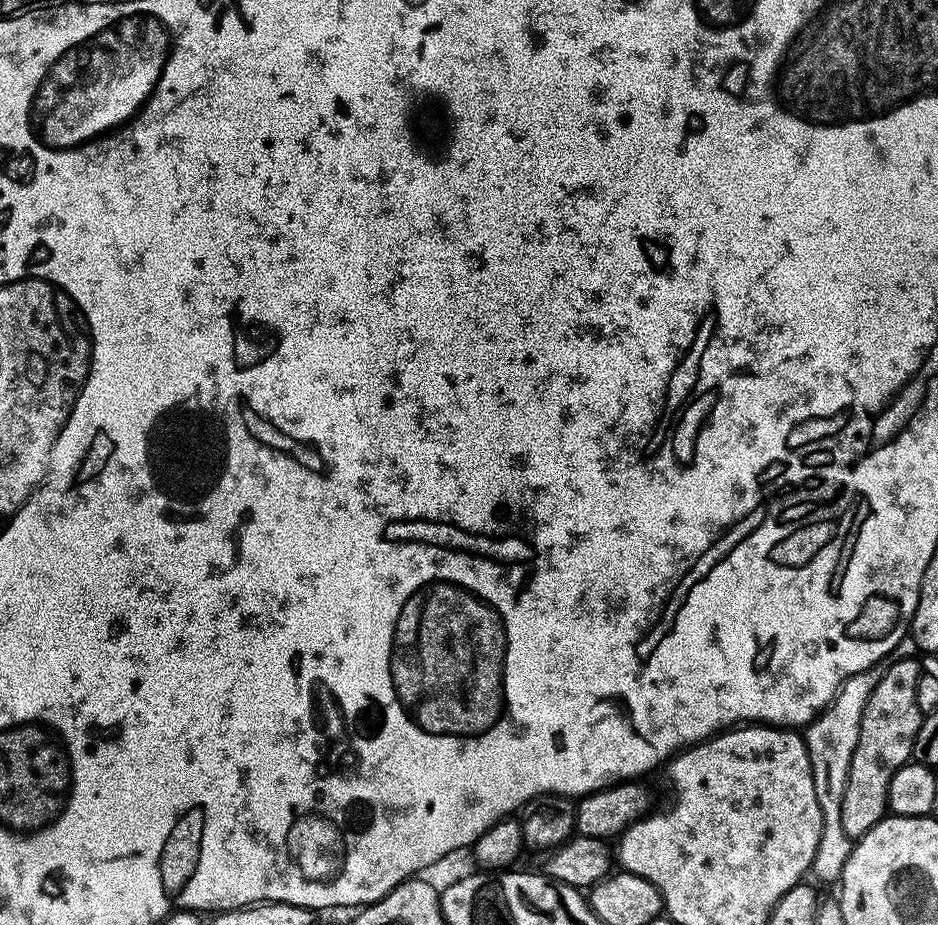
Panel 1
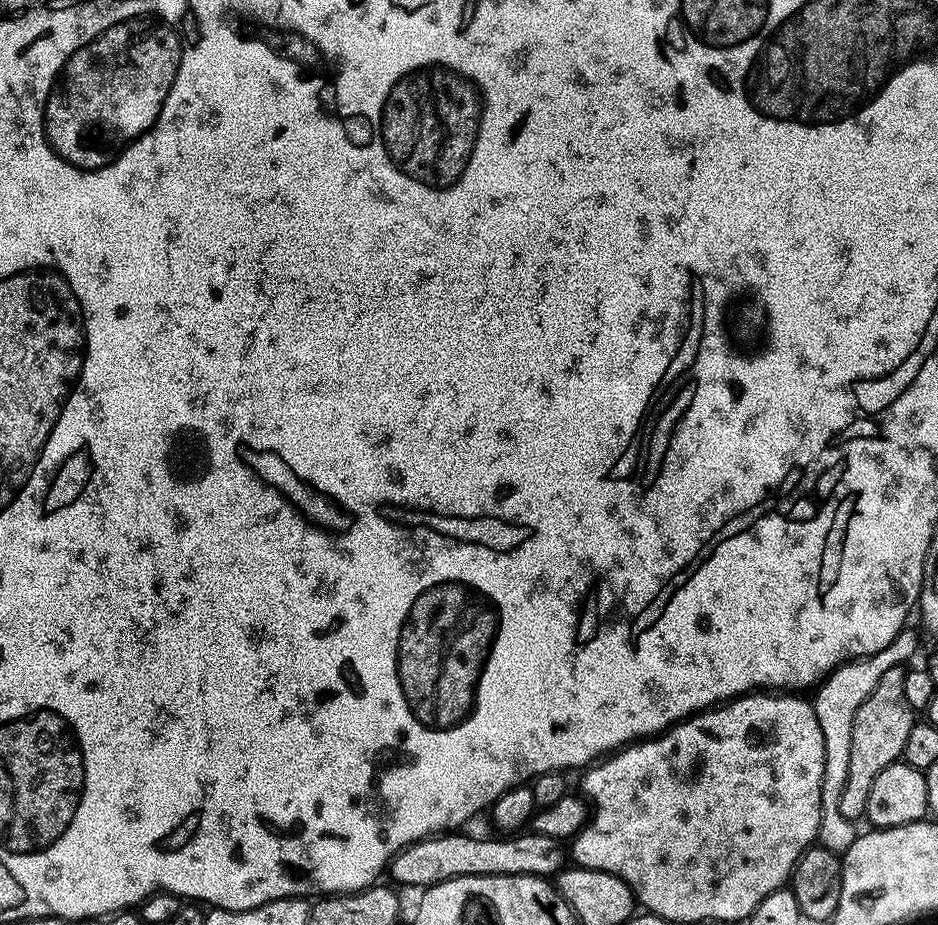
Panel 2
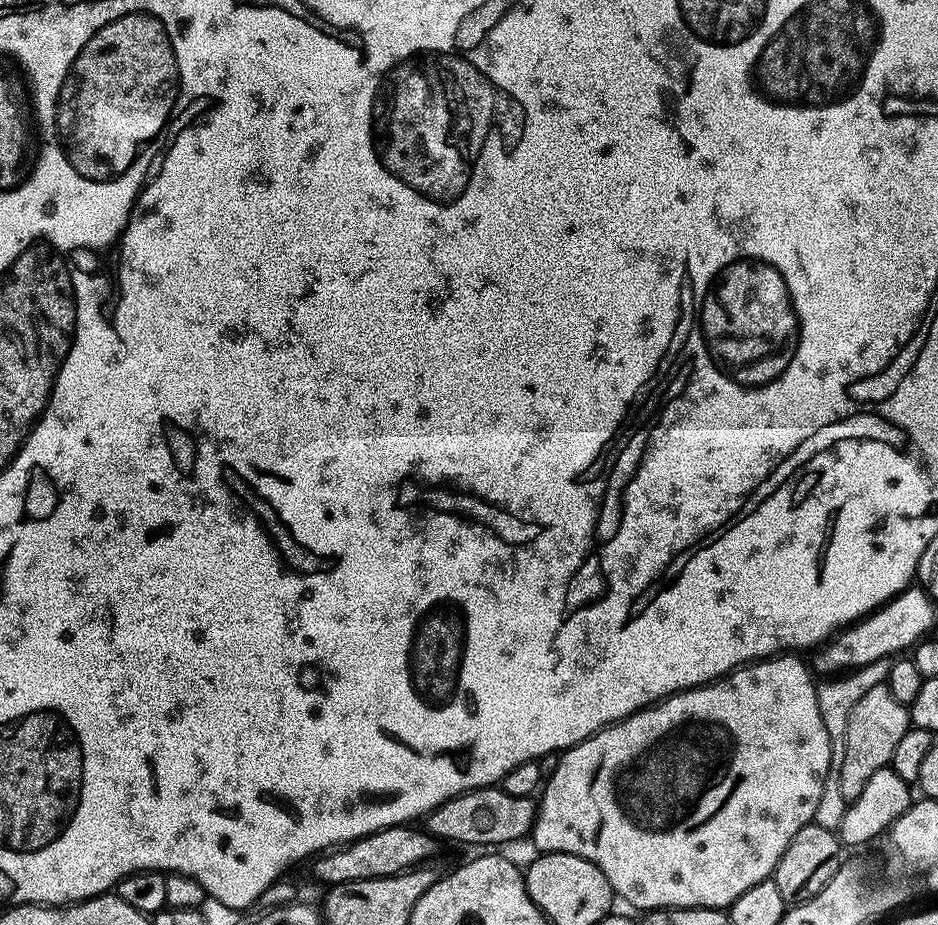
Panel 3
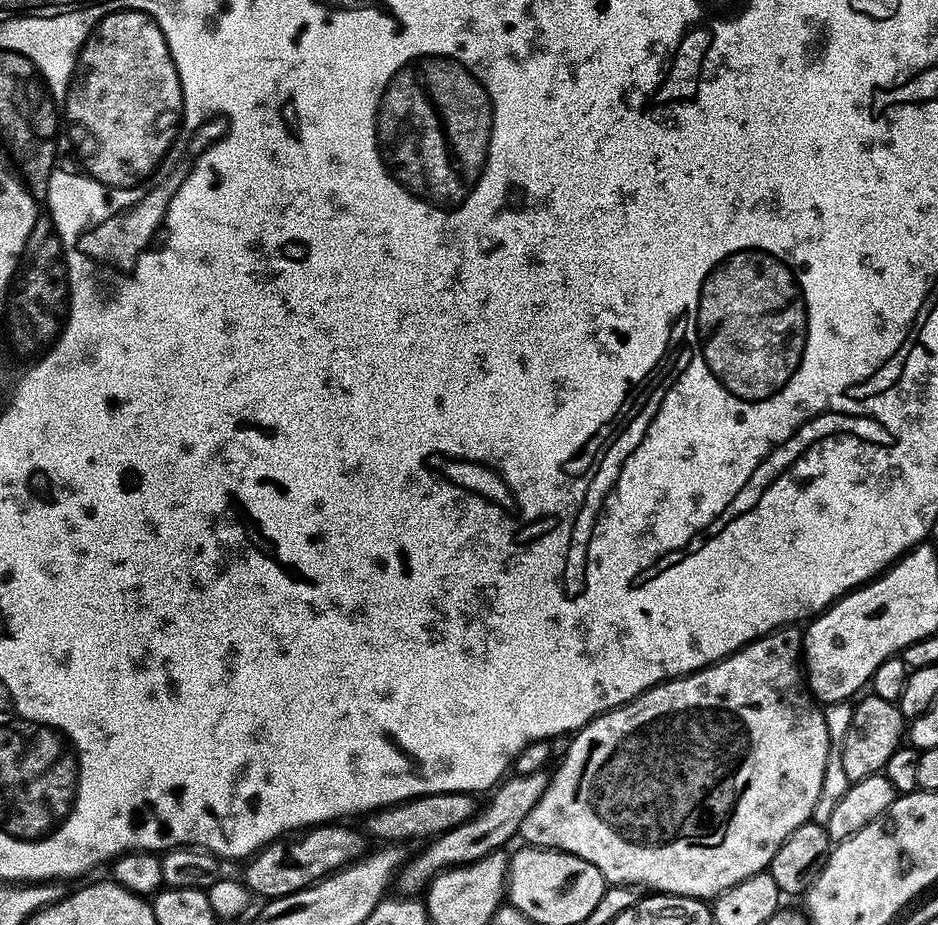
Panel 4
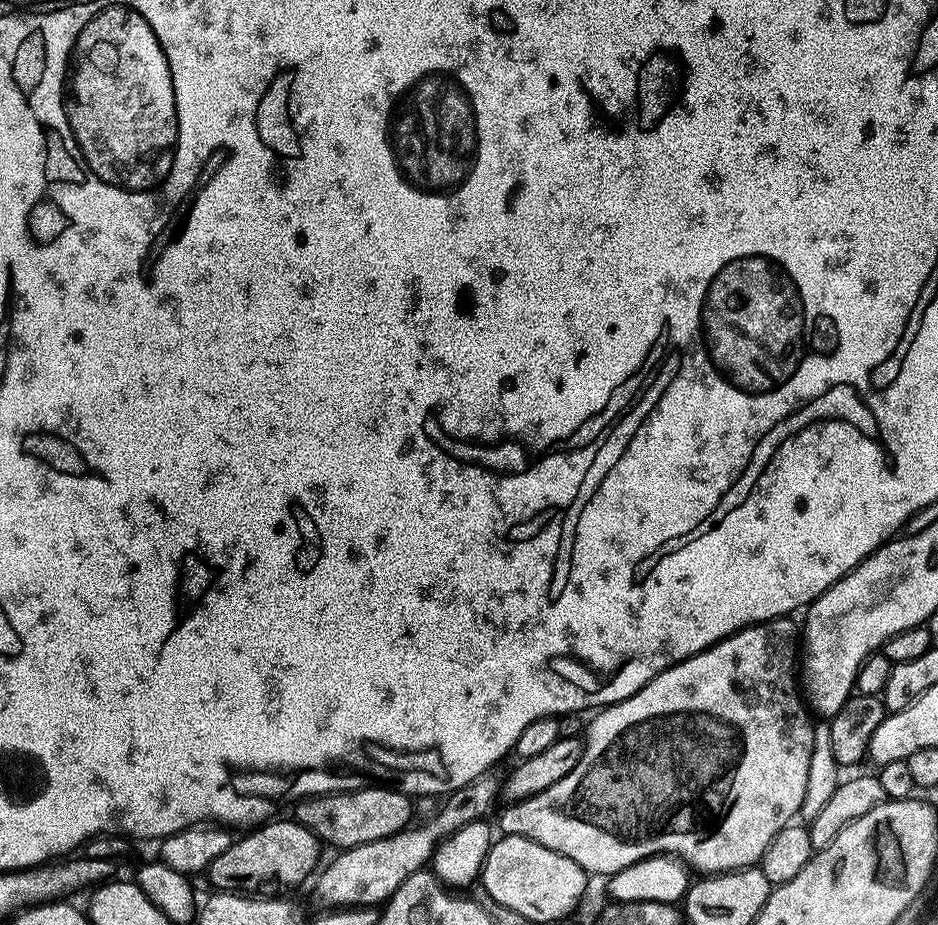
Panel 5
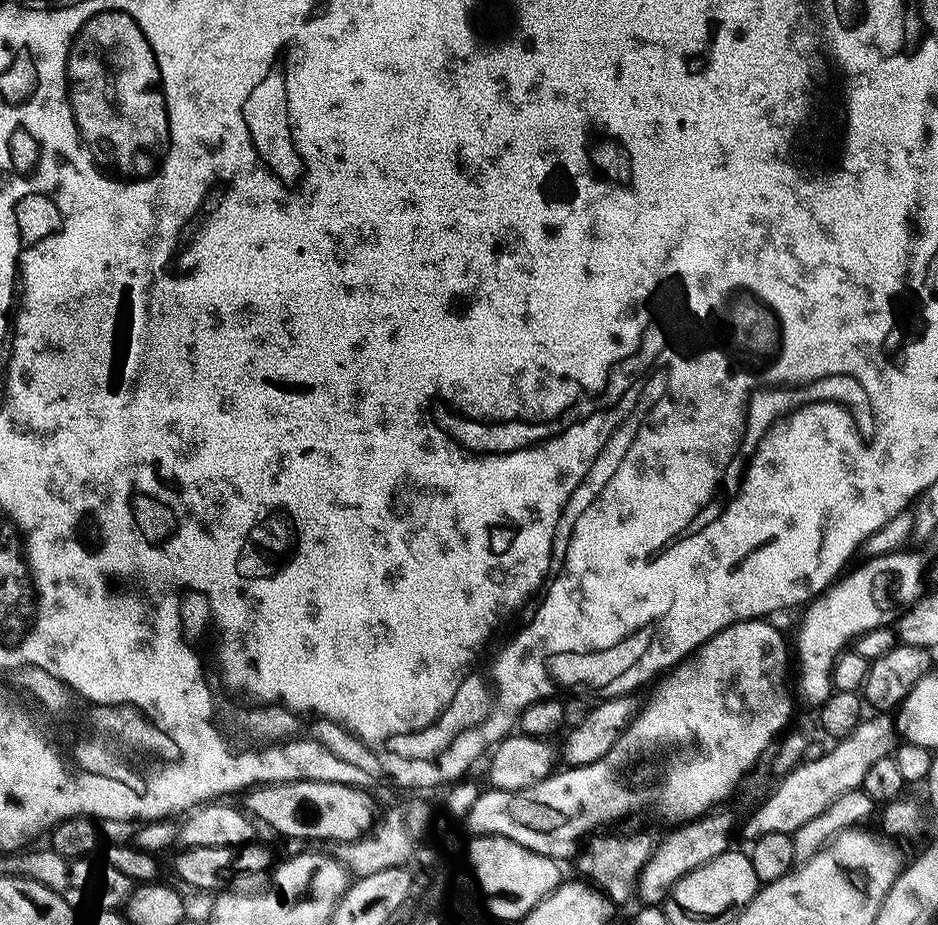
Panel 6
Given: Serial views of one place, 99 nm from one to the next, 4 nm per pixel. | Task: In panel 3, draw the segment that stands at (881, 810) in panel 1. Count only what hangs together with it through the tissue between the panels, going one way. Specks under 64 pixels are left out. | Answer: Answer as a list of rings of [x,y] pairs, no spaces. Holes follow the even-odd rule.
[[[885,686],[870,690],[870,694],[866,694],[866,698],[862,698],[858,706],[854,706],[854,714],[850,714],[850,731],[846,733],[846,759],[842,765],[842,778],[840,779],[842,798],[850,802],[862,798],[862,790],[866,790],[870,778],[874,778],[878,770],[891,765],[894,754],[898,751],[898,745],[902,743],[902,738],[906,738],[908,729],[912,727],[912,713],[909,705],[903,704],[890,689],[891,687]]]

